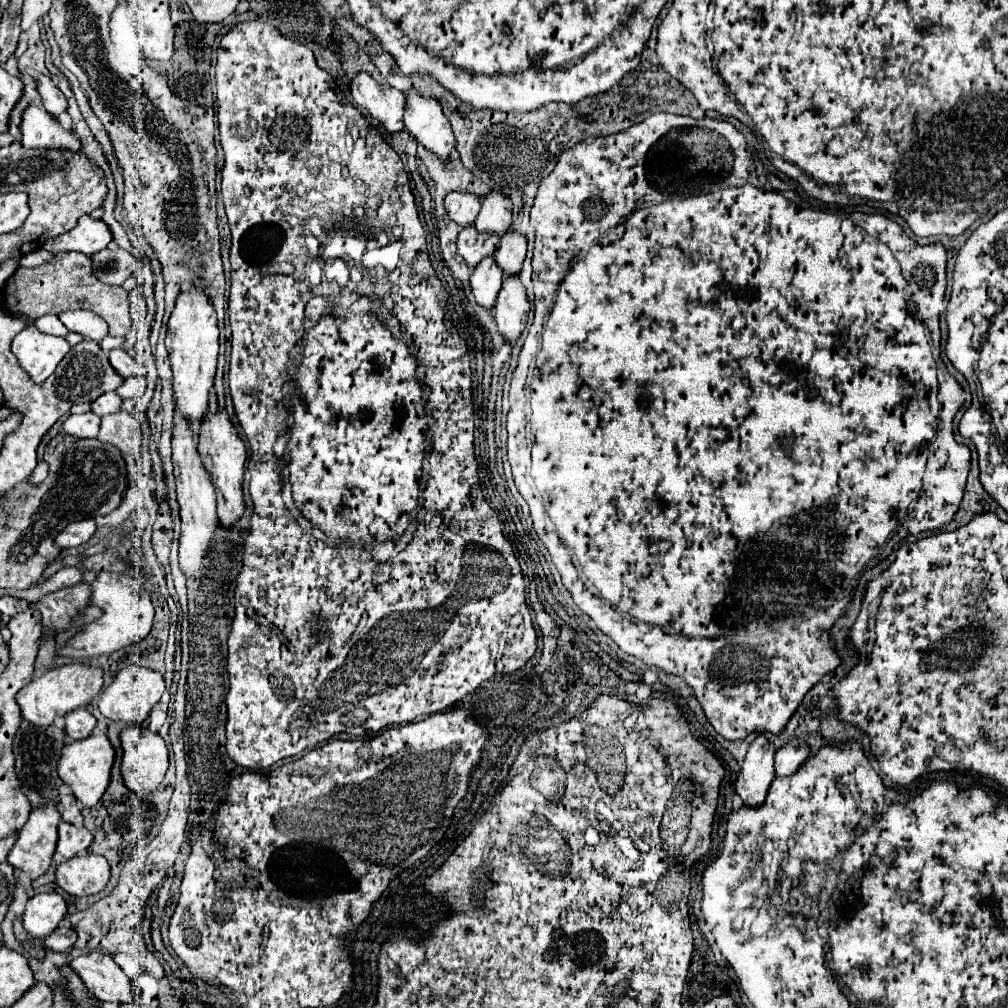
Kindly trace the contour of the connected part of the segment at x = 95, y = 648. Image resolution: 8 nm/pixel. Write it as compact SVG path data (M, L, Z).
M100 571L96 575L96 581L90 583L90 605L100 607L104 615L100 615L96 621L86 623L76 635L68 639L66 645L58 647L58 657L72 657L72 659L92 659L106 653L114 653L122 647L128 647L132 643L142 641L152 627L154 619L154 607L150 601L150 595L138 585L136 579L126 577L122 573L108 573Z

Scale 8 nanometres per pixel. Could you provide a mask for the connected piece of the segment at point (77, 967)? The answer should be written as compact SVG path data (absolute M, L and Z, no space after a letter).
M92 951L76 957L70 967L82 979L90 995L94 995L98 1001L130 1003L134 999L130 979L120 965L116 965L112 955Z

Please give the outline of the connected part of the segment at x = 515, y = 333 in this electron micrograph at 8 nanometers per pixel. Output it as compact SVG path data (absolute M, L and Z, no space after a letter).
M518 277L504 279L496 307L494 307L494 317L496 317L500 335L512 345L518 341L520 333L526 327L528 311L530 311L530 303L520 279Z

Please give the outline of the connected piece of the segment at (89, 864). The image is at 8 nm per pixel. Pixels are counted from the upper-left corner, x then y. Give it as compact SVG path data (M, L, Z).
M76 855L56 869L56 883L70 895L100 893L110 879L110 865L102 855Z

